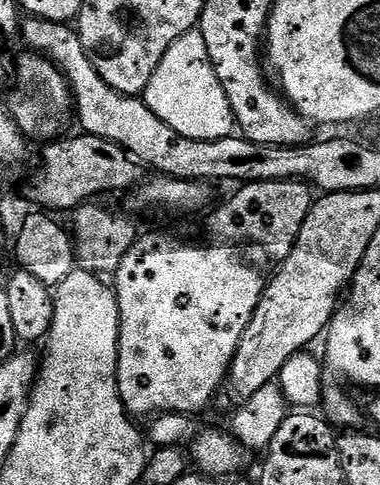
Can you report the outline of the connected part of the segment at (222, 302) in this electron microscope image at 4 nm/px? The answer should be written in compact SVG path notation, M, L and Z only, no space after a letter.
M142 233L133 247L123 256L115 273L115 293L119 312L121 313L121 347L119 348L119 360L117 361L117 387L119 396L123 400L125 409L130 415L149 414L156 415L158 412L172 412L175 414L188 414L197 416L197 413L212 400L218 397L219 391L224 387L225 380L229 376L229 366L233 362L235 352L239 348L239 340L251 324L251 316L261 299L267 282L253 266L245 263L241 250L237 246L188 246L185 242L176 242L169 234L145 234Z

